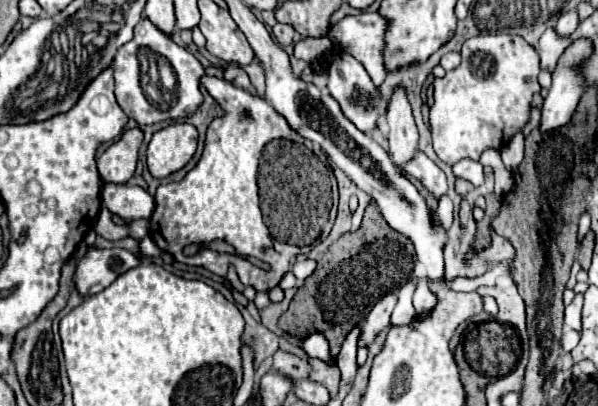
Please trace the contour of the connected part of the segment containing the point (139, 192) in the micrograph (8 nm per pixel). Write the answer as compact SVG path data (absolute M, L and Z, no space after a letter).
M104 184L102 186L102 204L112 212L118 214L122 220L140 220L150 218L154 210L154 198L140 186L130 184Z

